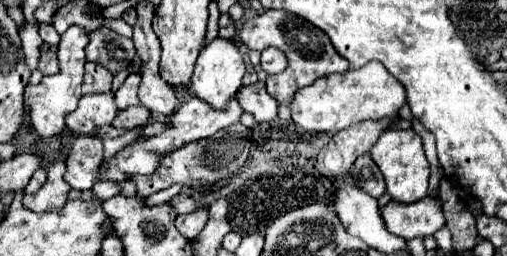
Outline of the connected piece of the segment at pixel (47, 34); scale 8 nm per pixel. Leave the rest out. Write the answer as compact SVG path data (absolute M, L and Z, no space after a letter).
M39 23L39 35L47 45L57 45L57 31L49 23Z

